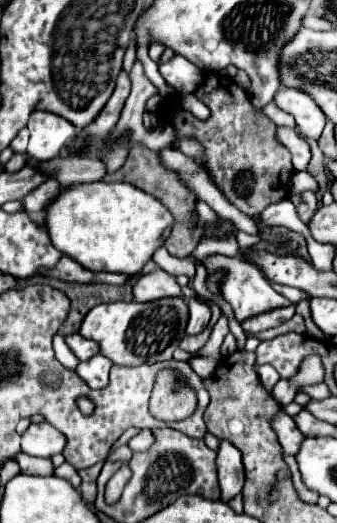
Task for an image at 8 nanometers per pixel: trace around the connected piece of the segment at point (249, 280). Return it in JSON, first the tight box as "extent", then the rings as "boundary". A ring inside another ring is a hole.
{"extent":[204,255,292,323],"boundary":[[[214,255],[214,257],[208,257],[204,261],[204,267],[208,271],[214,271],[218,267],[222,267],[224,271],[230,271],[230,275],[226,275],[226,283],[222,283],[222,297],[232,305],[232,311],[234,311],[234,317],[236,317],[238,323],[242,323],[242,321],[246,321],[250,317],[256,317],[260,313],[268,313],[268,311],[292,305],[284,295],[280,295],[280,293],[276,293],[272,289],[270,281],[266,277],[262,277],[262,271],[252,267],[252,263],[246,263],[246,261],[236,259],[236,257]]]}

